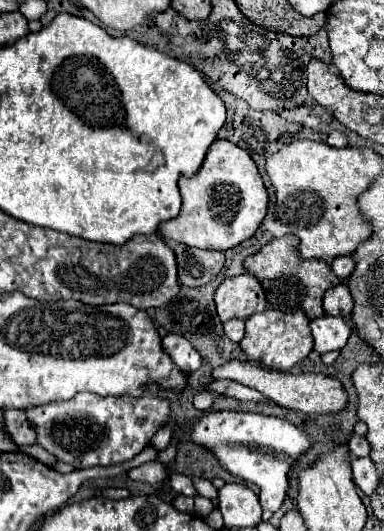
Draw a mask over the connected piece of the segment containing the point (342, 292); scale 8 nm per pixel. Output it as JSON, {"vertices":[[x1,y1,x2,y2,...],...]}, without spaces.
{"vertices":[[337,284,323,298,323,308,331,316,341,316,345,320,351,318,353,312,353,296,345,284]]}

